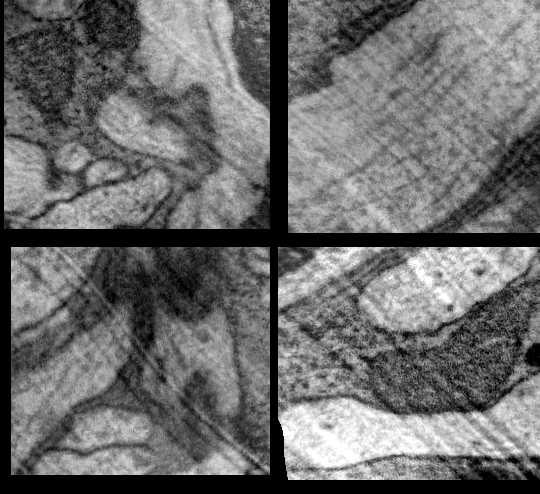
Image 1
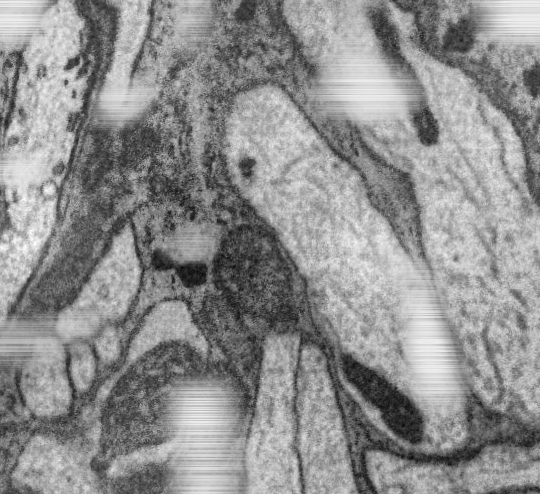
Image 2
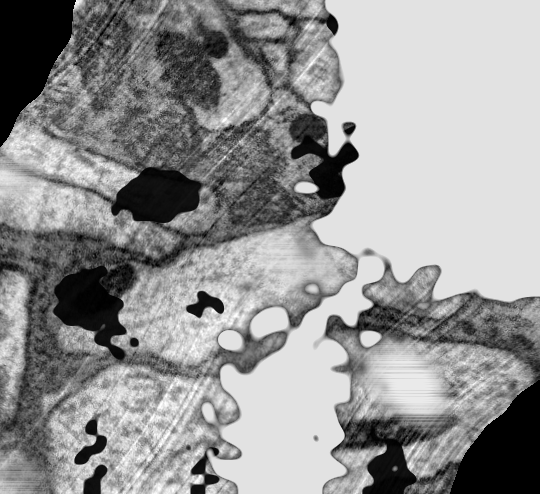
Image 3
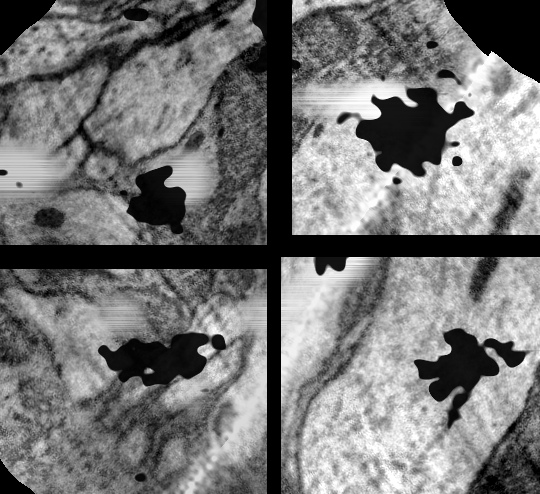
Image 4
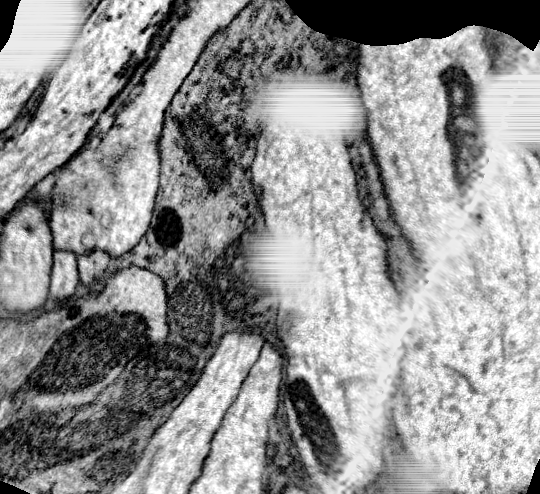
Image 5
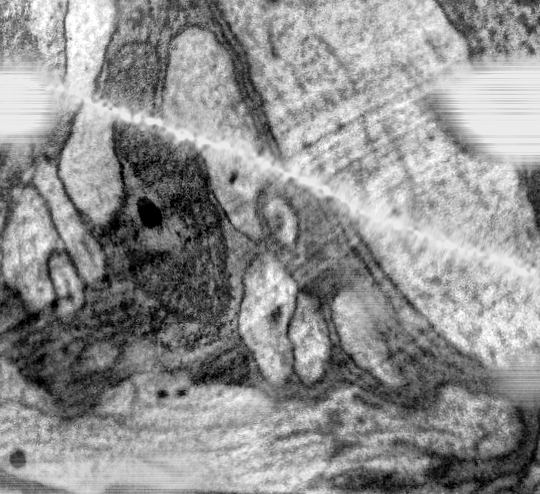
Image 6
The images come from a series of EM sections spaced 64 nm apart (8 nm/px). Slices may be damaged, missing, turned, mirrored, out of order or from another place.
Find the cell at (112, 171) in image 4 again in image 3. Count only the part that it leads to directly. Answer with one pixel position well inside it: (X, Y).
(274, 54)

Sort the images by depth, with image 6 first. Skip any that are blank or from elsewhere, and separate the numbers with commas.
6, 1, 4, 3, 5, 2

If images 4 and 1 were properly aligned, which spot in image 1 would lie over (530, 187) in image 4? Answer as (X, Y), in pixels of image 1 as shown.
(334, 148)

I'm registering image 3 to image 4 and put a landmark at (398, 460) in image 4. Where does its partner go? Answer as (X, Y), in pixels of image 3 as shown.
(157, 456)

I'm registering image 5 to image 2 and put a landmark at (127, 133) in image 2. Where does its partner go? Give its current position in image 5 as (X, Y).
(186, 92)

